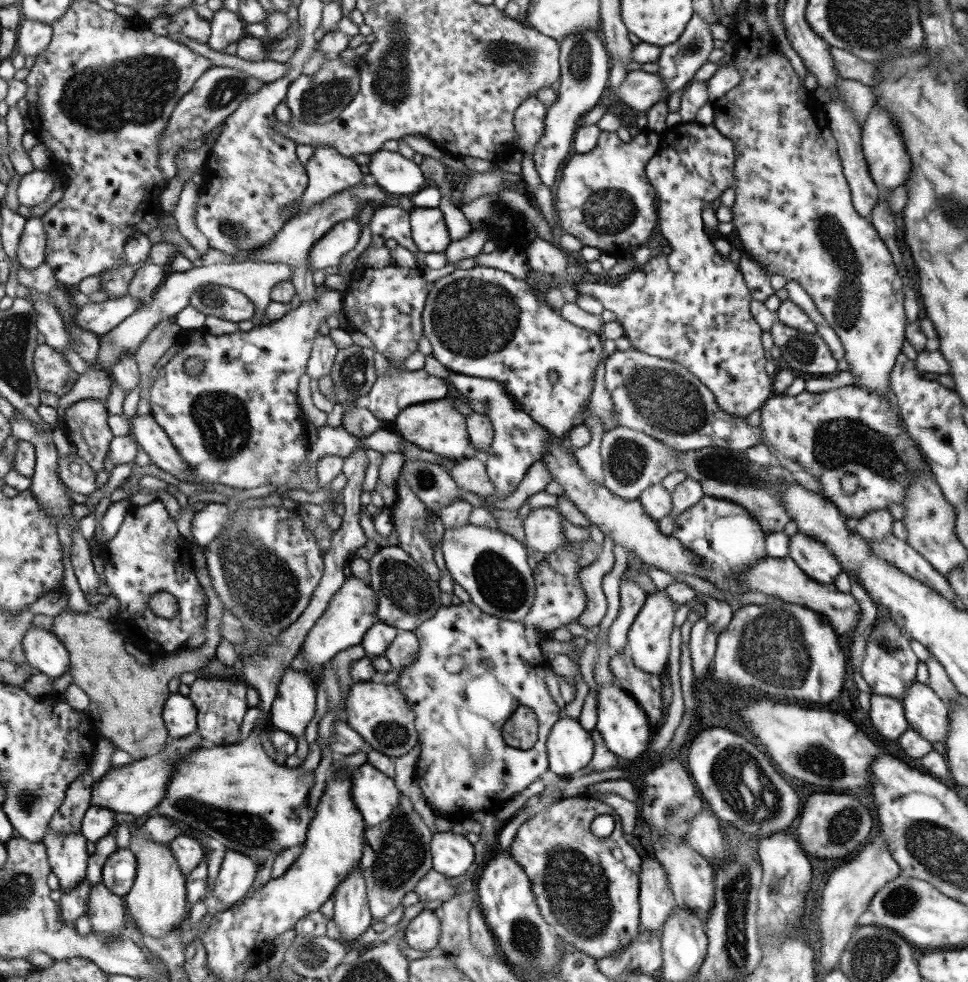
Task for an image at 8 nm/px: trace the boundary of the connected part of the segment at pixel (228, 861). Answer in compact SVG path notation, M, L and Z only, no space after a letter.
M225 849L218 875L213 883L217 902L229 906L249 890L260 864L252 858Z

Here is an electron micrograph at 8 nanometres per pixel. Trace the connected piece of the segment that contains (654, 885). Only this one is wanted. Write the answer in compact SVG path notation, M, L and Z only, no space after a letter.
M643 858L638 872L638 924L659 936L661 925L675 906L666 872L654 858Z

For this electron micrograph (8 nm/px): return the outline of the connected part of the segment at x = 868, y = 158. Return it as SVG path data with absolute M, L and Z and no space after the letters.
M878 104L871 107L863 126L860 128L860 137L861 152L865 159L867 172L876 188L887 191L899 186L907 176L909 158L903 150L903 142L899 138L895 124L891 122L891 118L885 114L885 111Z

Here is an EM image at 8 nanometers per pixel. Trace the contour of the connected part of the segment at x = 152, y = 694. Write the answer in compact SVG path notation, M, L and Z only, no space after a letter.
M202 548L189 551L187 562L191 564L195 579L206 595L205 621L206 639L193 651L179 651L167 655L154 666L138 663L125 650L125 640L110 620L89 613L74 613L69 608L52 616L50 631L61 641L68 652L68 673L72 684L81 688L89 698L86 716L97 734L109 740L115 748L128 753L131 758L137 754L157 753L170 742L161 712L169 696L167 681L183 672L197 671L210 660L220 641L218 626L225 610L215 594L205 566L205 554Z

